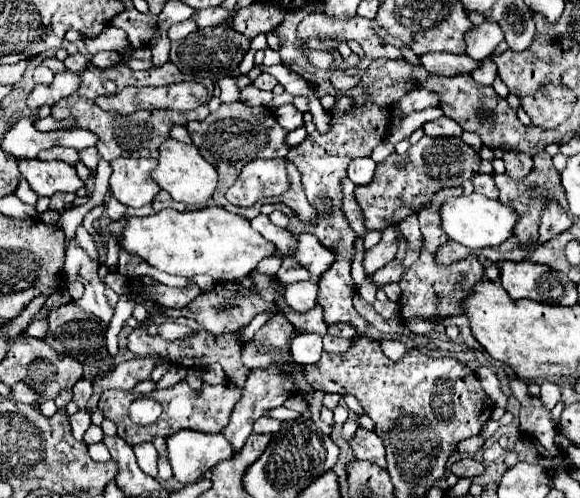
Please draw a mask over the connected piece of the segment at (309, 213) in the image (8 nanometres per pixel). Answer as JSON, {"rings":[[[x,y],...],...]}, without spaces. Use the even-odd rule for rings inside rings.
{"rings":[[[293,163],[287,166],[287,172],[291,181],[291,187],[287,193],[280,196],[280,202],[286,204],[291,210],[296,213],[302,221],[308,223],[317,223],[317,211],[309,204],[304,188],[301,184],[301,175],[295,169]]]}

